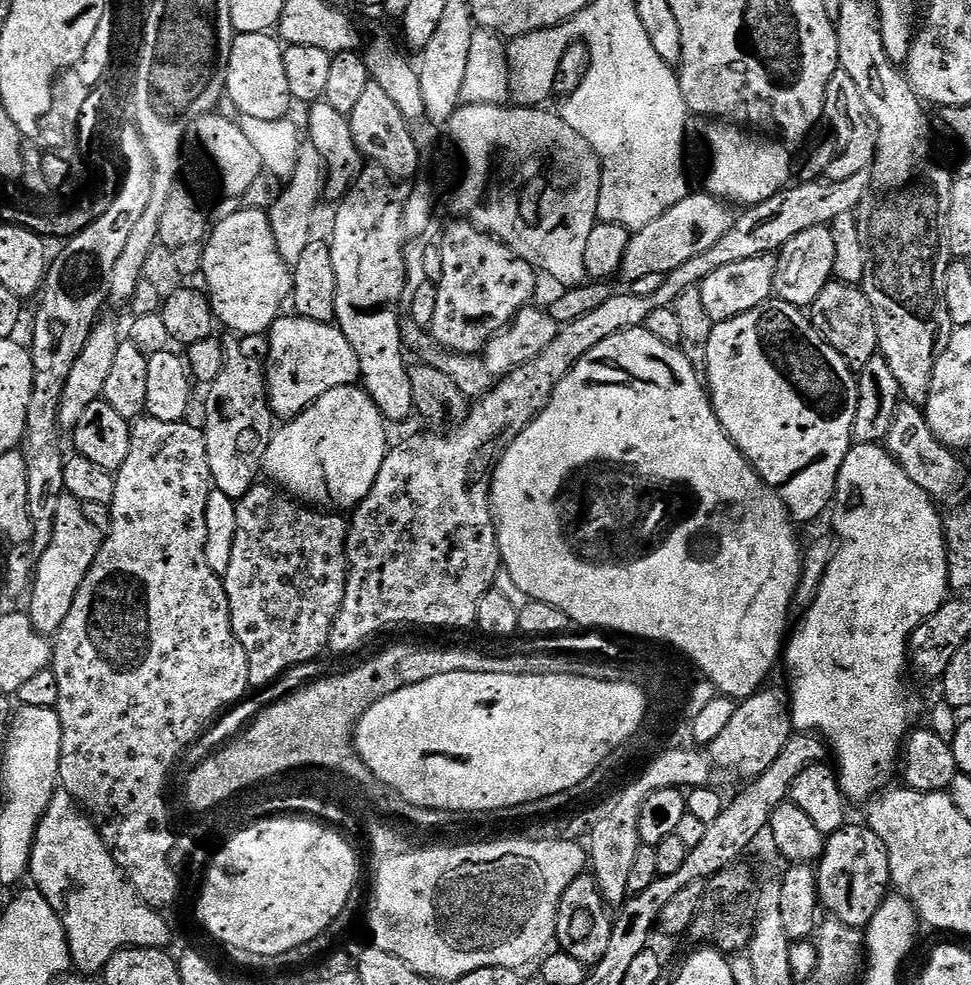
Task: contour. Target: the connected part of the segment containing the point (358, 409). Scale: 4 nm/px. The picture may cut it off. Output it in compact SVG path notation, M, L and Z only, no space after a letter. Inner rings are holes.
M345 386L342 388L335 388L326 394L322 394L322 398L315 400L301 416L294 417L283 426L277 427L275 431L273 431L272 439L269 440L266 450L264 451L264 463L262 465L263 475L267 477L273 485L283 489L289 497L295 498L305 505L319 506L324 510L344 510L340 508L348 508L347 510L355 509L356 505L359 504L361 500L365 500L366 497L368 497L370 490L374 486L374 482L378 478L378 470L382 470L384 456L388 453L390 447L388 432L384 427L386 427L384 415L378 410L378 406L374 406L374 402L368 397L363 387Z

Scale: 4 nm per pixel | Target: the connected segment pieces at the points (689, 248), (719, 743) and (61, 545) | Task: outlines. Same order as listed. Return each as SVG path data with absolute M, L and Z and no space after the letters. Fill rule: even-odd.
M707 191L689 194L682 198L662 218L654 218L650 226L642 226L637 232L628 237L626 254L622 258L622 264L618 273L619 279L631 282L642 278L645 274L662 274L667 276L669 272L678 270L682 262L690 262L697 254L706 254L726 230L730 230L734 219L734 212L723 200L717 200L715 196L709 196Z
M768 688L756 692L746 700L741 700L733 707L730 722L722 726L722 734L707 745L706 752L713 765L724 772L733 772L744 776L745 781L756 779L782 754L782 746L794 734L792 727L792 709L790 696L780 688Z
M61 494L58 498L58 506L54 510L54 530L50 534L50 546L46 546L44 552L39 553L35 561L35 575L31 583L30 595L27 597L26 611L32 620L32 625L44 635L44 637L55 637L59 632L62 622L66 622L66 614L70 614L70 606L74 606L74 598L78 594L80 584L86 578L86 574L94 566L94 558L98 558L100 547L104 544L105 533L90 522L84 513L84 504L78 498L67 494Z

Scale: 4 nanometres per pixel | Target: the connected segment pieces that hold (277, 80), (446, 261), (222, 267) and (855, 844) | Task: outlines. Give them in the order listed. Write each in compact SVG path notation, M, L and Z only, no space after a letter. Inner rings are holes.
M268 32L233 35L224 86L226 96L233 100L240 116L285 119L289 115L288 104L293 103L293 98L286 86L286 66L281 41Z
M460 218L455 221L438 239L442 258L442 280L435 283L436 301L434 318L430 325L430 336L439 347L461 354L480 354L488 345L488 339L512 323L513 317L523 308L533 303L538 273L531 264L527 264L518 254L514 254L500 241Z
M244 208L241 212L232 212L225 220L215 221L214 227L206 237L202 248L202 277L208 283L206 295L212 303L212 314L232 332L240 336L263 337L273 322L282 315L280 308L289 299L292 290L292 273L289 261L283 260L272 231L268 225L267 211L256 208Z
M845 823L833 836L827 837L824 855L818 861L816 871L817 894L823 911L846 926L867 929L874 918L878 906L882 906L884 897L889 895L892 875L890 858L886 846L878 834L867 823Z

